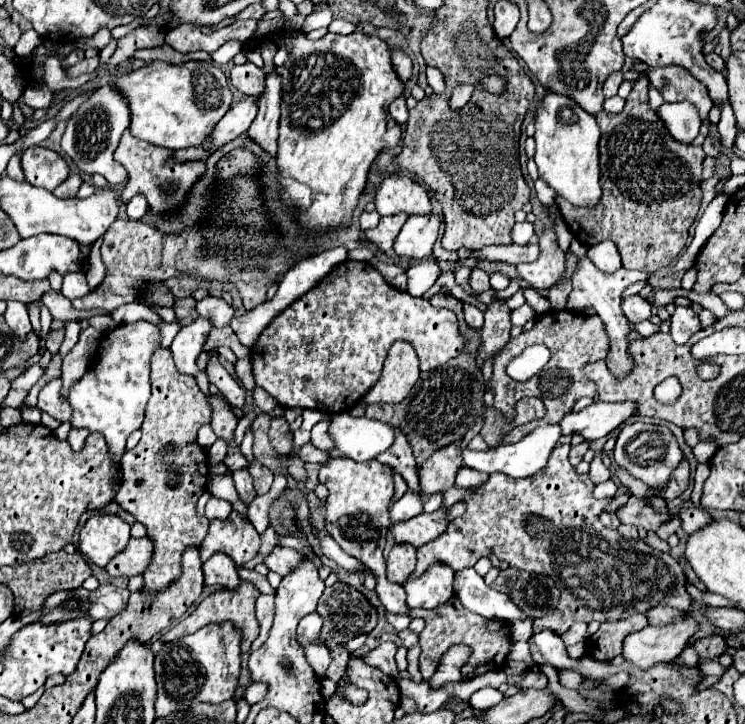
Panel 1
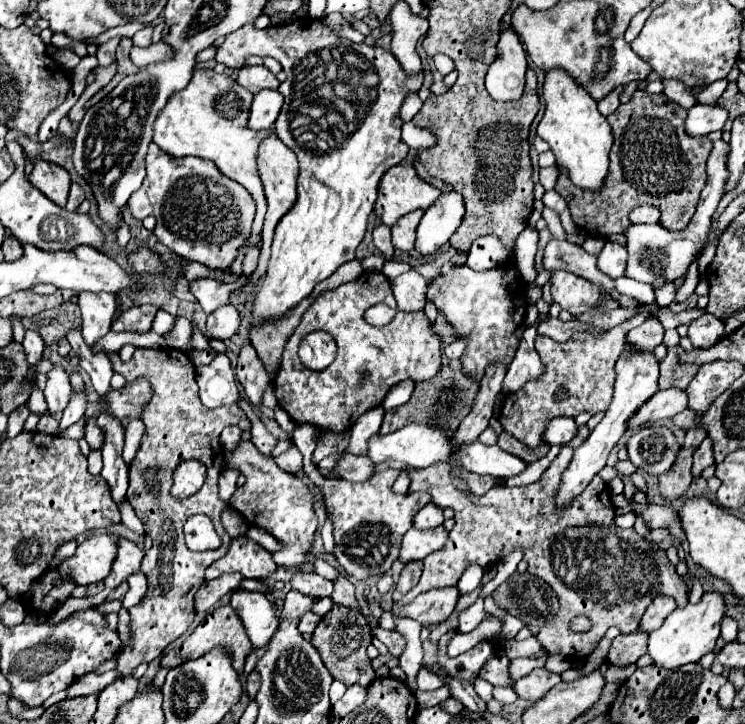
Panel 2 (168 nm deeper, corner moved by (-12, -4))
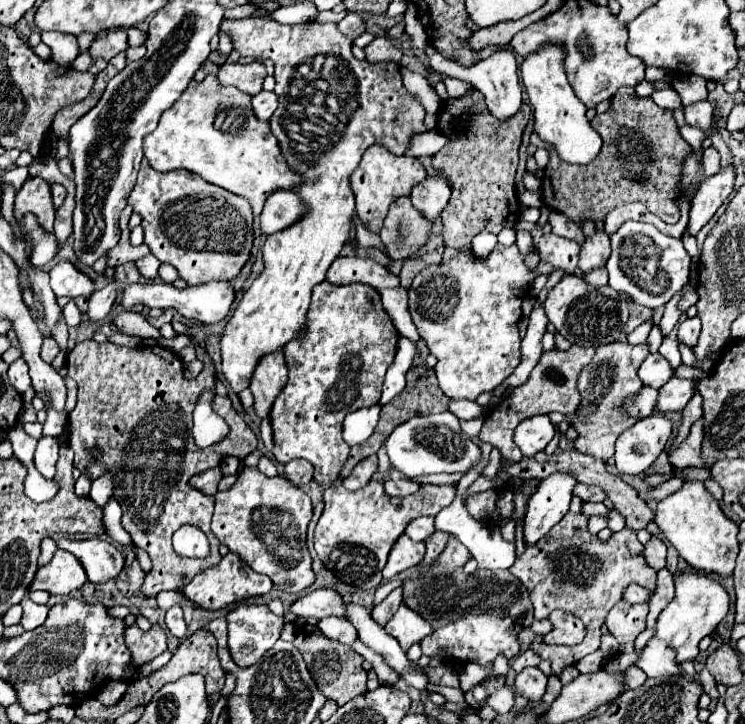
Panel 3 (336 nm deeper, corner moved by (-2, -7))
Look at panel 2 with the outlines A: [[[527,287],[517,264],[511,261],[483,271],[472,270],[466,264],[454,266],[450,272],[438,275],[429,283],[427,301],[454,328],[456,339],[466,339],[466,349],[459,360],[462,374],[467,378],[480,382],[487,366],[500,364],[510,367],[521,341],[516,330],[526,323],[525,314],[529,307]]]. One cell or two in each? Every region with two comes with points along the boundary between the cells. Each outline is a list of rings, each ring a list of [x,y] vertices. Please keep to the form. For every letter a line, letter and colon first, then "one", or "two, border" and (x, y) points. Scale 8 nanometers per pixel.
A: one

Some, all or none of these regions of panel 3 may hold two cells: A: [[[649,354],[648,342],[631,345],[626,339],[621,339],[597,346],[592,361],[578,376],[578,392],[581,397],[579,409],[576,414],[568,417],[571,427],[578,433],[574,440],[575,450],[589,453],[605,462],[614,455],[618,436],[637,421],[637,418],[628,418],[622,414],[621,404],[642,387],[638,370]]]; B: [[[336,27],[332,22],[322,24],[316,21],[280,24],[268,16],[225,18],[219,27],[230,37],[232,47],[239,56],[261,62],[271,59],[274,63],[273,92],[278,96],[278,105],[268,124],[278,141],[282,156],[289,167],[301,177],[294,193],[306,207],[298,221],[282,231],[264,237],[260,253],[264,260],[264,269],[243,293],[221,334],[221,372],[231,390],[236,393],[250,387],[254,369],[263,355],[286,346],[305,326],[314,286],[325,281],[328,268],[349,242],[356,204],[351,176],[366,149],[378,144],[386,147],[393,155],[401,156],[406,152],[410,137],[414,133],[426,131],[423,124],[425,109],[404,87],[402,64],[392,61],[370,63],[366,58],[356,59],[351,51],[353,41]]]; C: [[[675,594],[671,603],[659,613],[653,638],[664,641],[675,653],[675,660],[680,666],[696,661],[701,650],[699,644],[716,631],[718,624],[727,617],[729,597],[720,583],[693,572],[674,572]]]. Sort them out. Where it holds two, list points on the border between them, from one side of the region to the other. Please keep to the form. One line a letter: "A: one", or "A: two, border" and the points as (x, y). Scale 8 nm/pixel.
A: one
B: one
C: one

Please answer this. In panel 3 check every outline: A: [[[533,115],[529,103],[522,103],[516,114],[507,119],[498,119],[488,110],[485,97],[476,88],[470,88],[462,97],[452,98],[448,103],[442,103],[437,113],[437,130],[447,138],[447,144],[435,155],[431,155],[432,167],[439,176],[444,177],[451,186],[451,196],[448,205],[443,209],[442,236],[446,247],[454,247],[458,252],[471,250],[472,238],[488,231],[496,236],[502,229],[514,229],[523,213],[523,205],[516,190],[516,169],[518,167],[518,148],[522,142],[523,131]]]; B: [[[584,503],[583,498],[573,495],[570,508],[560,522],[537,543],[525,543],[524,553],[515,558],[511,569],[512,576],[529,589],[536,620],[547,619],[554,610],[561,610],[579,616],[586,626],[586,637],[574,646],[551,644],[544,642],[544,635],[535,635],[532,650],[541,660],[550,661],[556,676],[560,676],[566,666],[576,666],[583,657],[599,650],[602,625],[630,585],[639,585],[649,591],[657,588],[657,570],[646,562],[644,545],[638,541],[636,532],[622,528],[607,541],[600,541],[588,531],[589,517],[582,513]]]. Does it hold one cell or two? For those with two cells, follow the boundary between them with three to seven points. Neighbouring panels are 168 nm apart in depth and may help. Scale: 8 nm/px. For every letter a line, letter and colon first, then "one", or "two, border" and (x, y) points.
A: one
B: one

